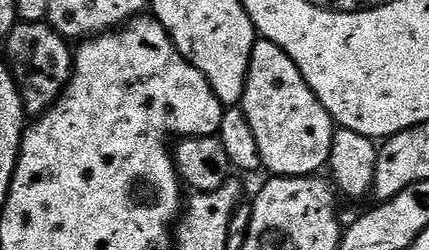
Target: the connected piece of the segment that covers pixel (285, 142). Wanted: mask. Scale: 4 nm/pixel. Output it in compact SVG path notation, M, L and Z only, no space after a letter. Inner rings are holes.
M264 39L254 40L244 83L245 92L240 94L239 108L244 111L255 135L262 166L266 170L269 168L268 172L274 177L311 177L320 174L329 164L335 122L320 99L313 94L312 87L303 79L297 64L275 43Z

